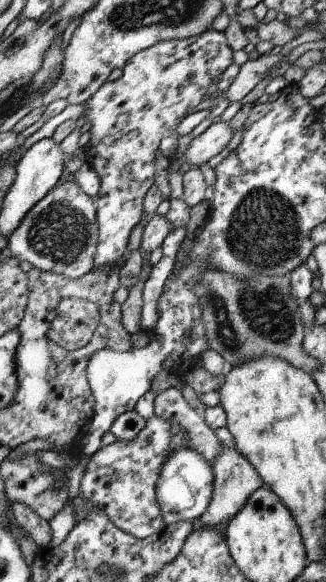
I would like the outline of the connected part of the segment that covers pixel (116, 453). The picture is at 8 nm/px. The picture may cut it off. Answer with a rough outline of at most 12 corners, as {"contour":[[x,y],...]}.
{"contour":[[154,414],[88,457],[81,495],[123,532],[162,532],[162,467],[191,449]]}

